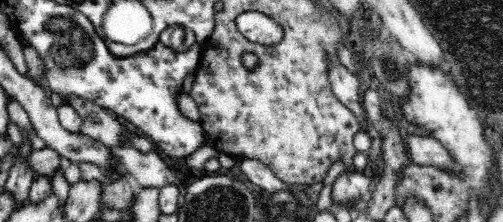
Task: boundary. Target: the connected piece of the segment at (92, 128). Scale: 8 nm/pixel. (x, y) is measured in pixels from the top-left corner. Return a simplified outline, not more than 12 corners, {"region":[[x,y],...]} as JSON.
{"region":[[71,98],[80,134],[117,147],[122,120],[85,98]]}

